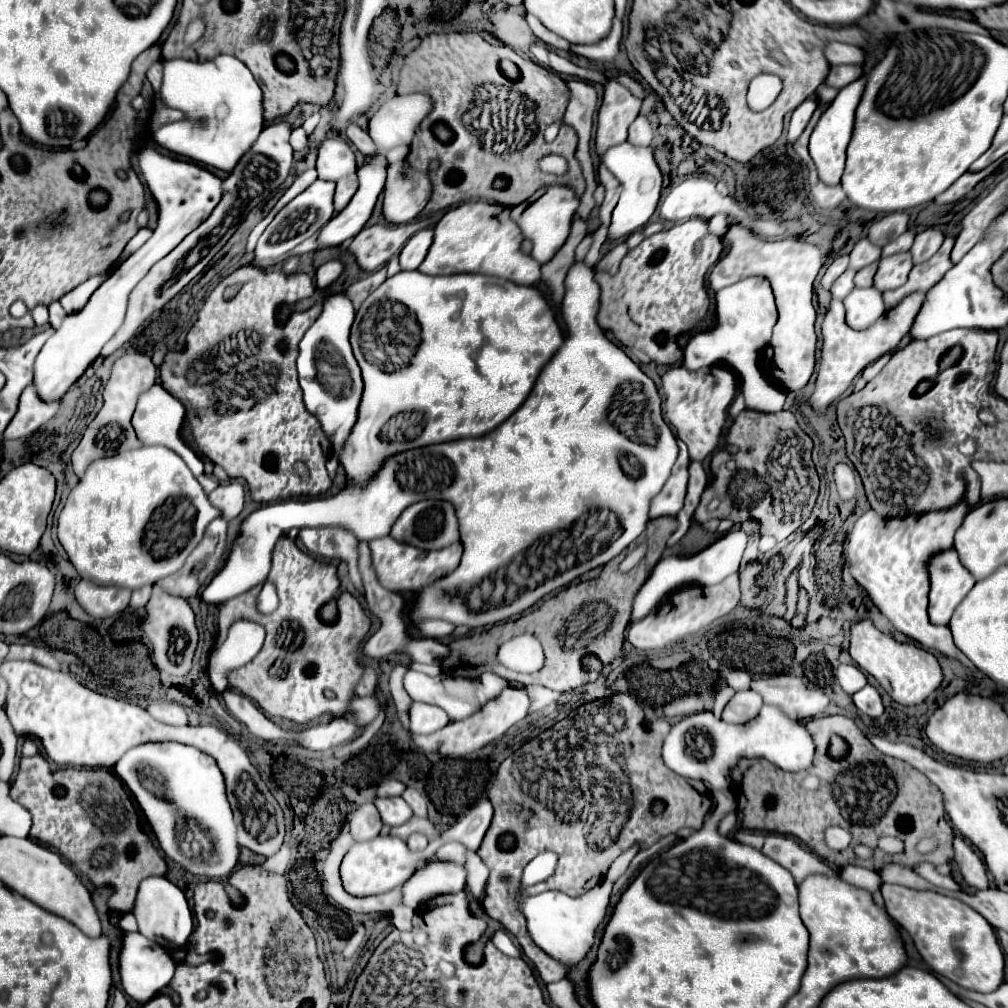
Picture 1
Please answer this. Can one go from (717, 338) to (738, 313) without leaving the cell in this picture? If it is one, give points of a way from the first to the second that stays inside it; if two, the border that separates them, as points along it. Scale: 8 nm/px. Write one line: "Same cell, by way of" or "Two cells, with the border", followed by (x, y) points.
Same cell, by way of (736, 333)

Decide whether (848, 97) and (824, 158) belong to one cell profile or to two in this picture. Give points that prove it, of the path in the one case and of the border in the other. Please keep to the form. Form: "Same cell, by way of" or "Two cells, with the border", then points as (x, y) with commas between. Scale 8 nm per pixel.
Same cell, by way of (828, 140)

